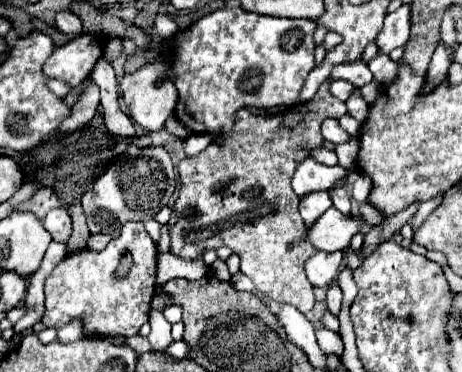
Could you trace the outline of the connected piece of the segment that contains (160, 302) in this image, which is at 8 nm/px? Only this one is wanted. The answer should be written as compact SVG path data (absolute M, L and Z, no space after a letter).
M157 286L155 296L153 296L153 300L151 300L151 308L153 308L153 310L163 312L163 310L165 310L165 308L169 308L169 306L173 306L173 298L171 298L169 294L165 294L161 286Z

